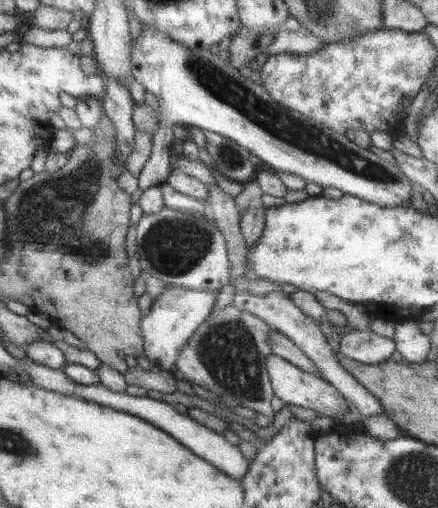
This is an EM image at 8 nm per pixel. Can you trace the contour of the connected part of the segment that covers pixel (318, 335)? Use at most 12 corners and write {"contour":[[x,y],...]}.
{"contour":[[235,293],[232,304],[265,321],[304,352],[321,378],[363,418],[377,399],[337,363],[320,331],[289,294]]}

